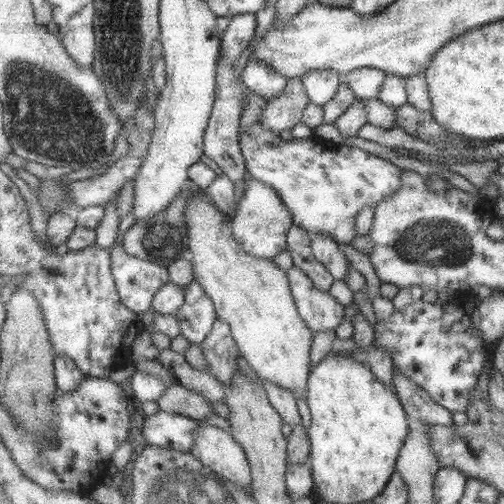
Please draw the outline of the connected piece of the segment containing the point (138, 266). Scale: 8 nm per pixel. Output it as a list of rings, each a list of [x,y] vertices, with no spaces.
[[[121,239],[109,252],[116,285],[124,303],[139,315],[152,310],[156,294],[170,282],[168,267],[129,254]]]

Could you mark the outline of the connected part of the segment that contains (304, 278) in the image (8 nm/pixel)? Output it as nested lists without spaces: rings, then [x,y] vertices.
[[[292,266],[288,270],[293,296],[301,316],[314,333],[337,330],[345,317],[345,307],[329,292],[319,290],[303,269]]]

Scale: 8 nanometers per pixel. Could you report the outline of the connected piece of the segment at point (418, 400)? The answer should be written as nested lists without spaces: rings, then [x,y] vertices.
[[[400,371],[393,374],[394,386],[402,402],[402,406],[409,417],[429,424],[453,426],[453,412],[443,406],[437,405],[429,394],[422,390],[423,386],[417,385],[406,378]]]

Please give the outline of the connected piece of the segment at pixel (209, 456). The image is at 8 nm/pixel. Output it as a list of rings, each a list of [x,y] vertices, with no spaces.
[[[201,421],[195,431],[192,453],[222,479],[245,487],[245,491],[254,495],[248,453],[229,430]]]

